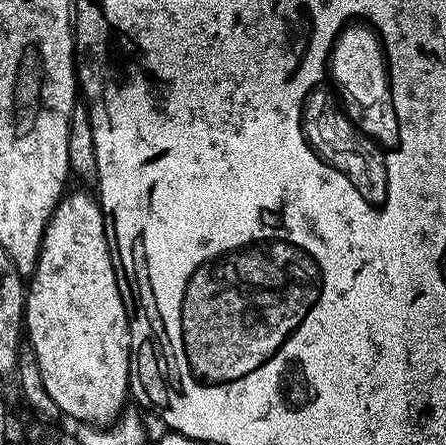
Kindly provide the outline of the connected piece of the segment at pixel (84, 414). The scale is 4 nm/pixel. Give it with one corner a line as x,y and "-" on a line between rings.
86,193
63,196
50,217
40,247
40,259
25,290
24,333
29,348
36,351
48,395
52,395
59,414
67,413
78,423
95,427
105,427
122,416
128,405
126,397
130,393
132,368
130,317
110,258
106,227
102,207
91,194
90,197

